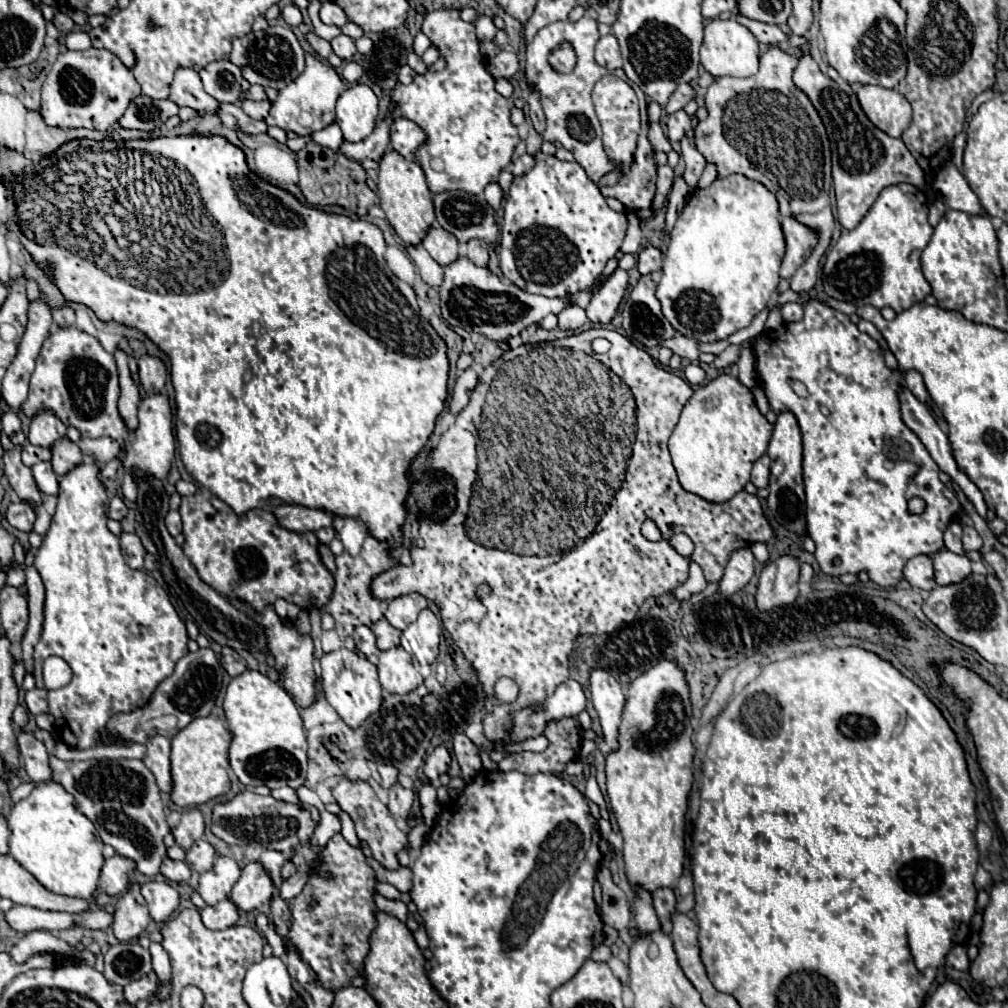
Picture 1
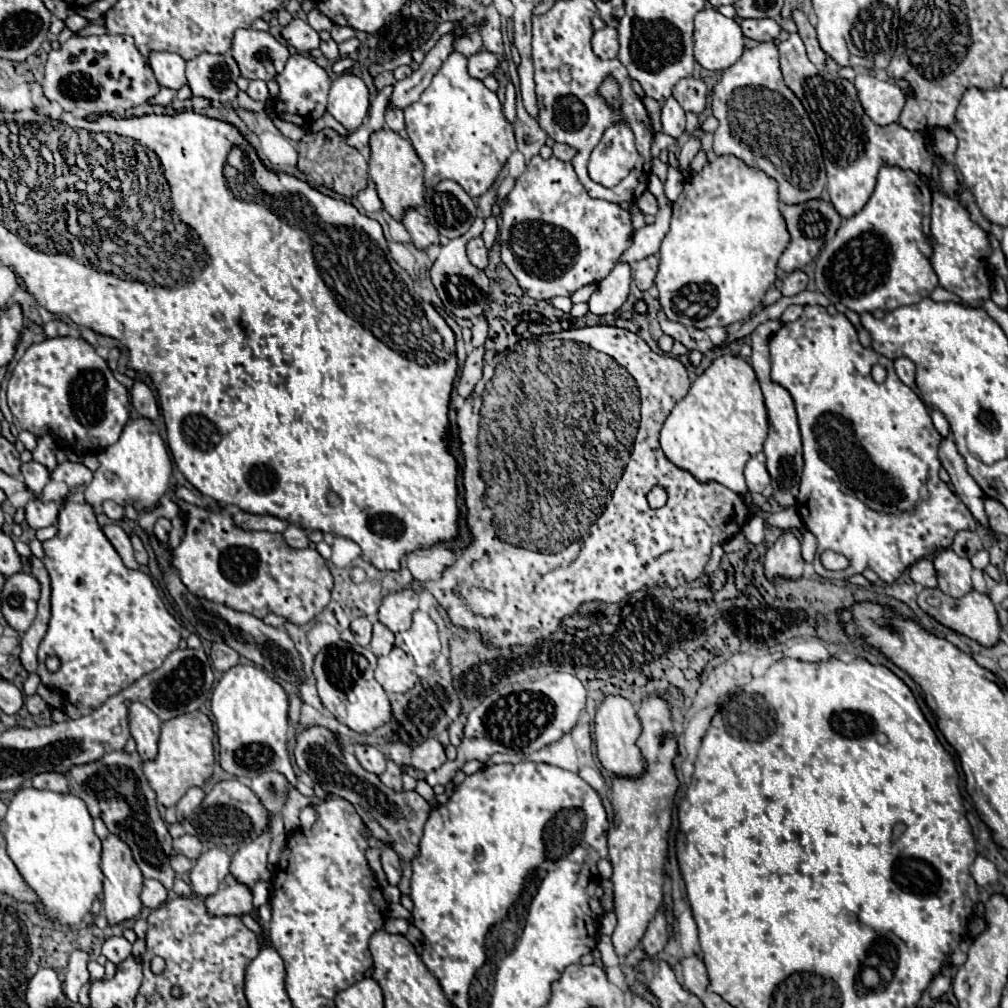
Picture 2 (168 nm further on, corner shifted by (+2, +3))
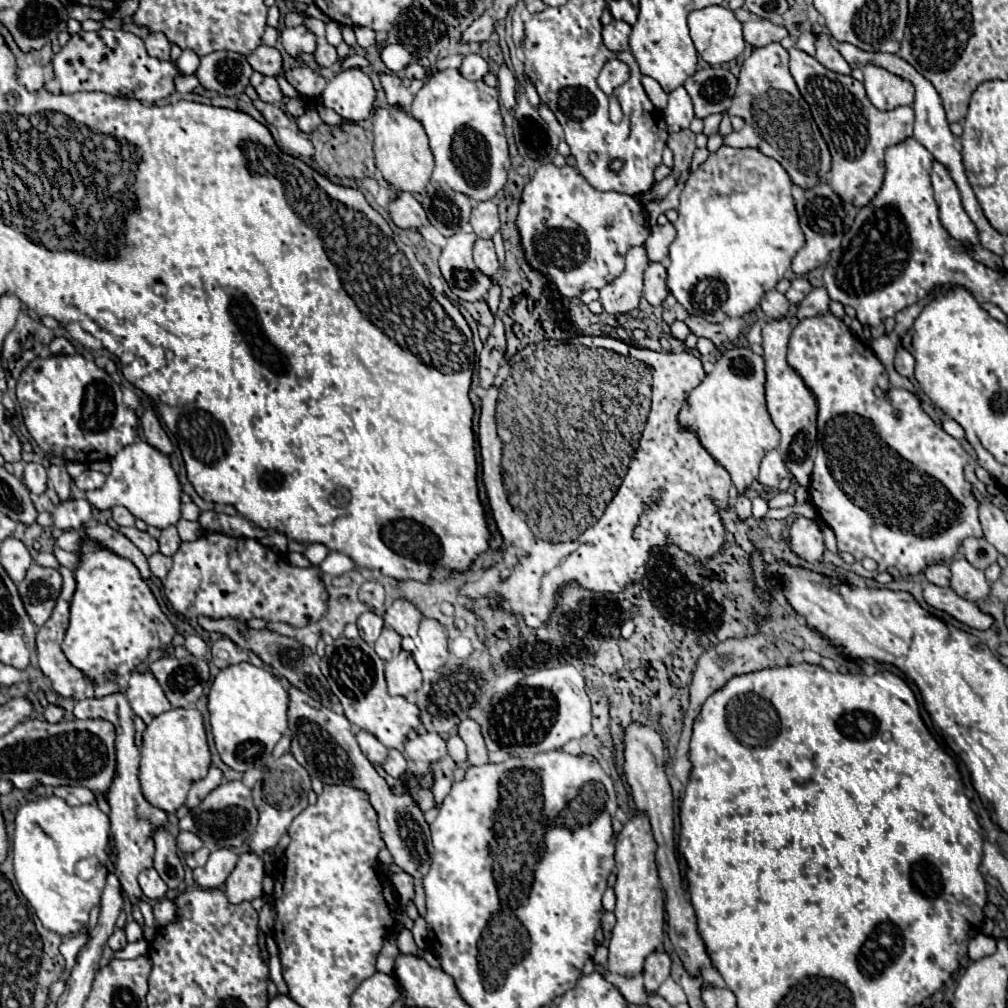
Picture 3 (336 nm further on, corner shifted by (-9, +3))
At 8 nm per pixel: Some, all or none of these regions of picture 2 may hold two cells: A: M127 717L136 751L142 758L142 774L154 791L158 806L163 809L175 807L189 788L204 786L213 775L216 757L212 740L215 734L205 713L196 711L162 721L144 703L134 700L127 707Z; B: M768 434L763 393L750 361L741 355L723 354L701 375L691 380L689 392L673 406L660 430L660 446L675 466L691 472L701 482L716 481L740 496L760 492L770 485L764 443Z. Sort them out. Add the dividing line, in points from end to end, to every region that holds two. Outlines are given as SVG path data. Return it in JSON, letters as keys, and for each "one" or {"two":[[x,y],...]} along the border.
{"A":{"two":[[162,721],[159,727],[156,753],[152,758],[142,759]]},"B":{"two":[[763,453],[756,453],[744,465],[744,482],[748,490]]}}

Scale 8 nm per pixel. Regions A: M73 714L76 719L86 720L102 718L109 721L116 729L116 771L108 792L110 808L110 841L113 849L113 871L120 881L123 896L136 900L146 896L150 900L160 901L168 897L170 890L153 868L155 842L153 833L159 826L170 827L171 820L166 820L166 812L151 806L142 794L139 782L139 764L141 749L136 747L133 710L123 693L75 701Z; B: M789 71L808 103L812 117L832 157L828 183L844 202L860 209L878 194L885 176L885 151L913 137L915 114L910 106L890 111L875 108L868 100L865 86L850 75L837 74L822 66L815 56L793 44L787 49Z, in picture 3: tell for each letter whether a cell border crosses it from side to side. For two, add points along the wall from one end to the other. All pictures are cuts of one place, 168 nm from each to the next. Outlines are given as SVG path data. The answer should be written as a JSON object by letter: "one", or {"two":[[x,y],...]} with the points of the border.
{"A":{"two":[[152,867],[144,869],[137,876],[137,884],[143,894]]},"B":"one"}

